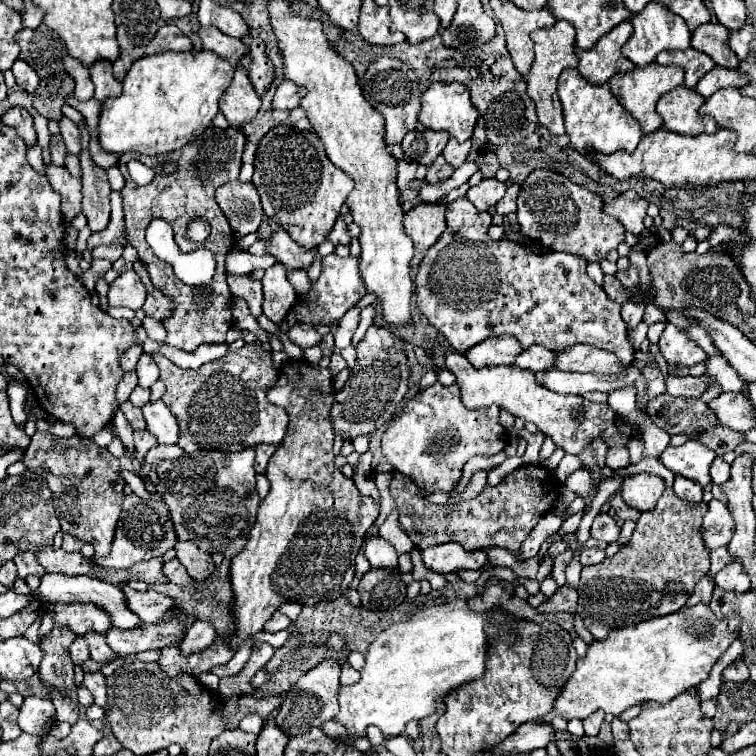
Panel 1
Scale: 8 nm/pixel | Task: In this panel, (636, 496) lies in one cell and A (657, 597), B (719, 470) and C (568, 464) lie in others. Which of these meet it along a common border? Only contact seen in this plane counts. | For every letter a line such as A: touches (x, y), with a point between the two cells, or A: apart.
A: touches (656, 502)
B: apart
C: apart

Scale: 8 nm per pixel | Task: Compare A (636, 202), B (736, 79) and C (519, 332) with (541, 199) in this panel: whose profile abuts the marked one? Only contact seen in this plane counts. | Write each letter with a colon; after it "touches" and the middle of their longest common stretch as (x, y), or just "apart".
A: touches (614, 217)
B: apart
C: touches (570, 253)

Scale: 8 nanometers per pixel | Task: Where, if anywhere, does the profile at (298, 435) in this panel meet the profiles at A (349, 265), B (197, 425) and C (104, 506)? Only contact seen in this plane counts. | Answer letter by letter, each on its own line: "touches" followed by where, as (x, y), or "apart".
A: apart
B: touches (279, 406)
C: apart

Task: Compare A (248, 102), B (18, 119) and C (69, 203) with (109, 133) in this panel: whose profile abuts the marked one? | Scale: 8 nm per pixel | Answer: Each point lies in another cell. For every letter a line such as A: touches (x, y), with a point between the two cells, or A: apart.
A: touches (226, 89)
B: apart
C: apart

